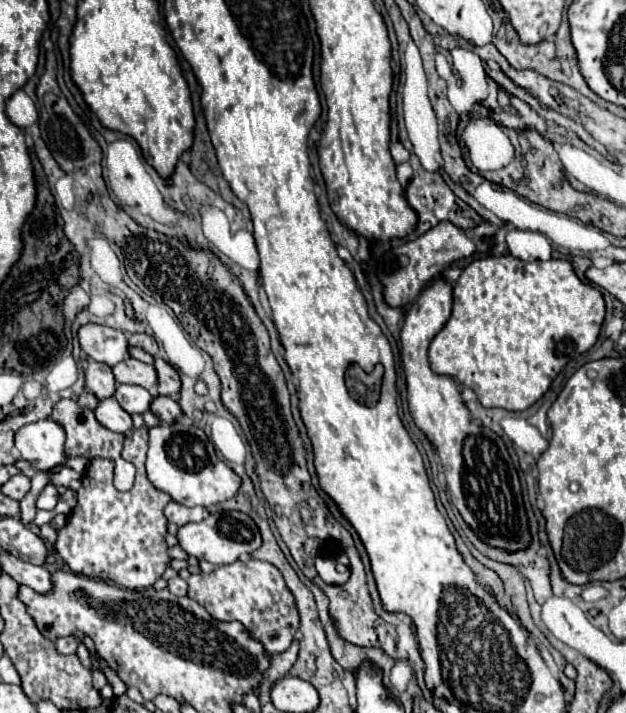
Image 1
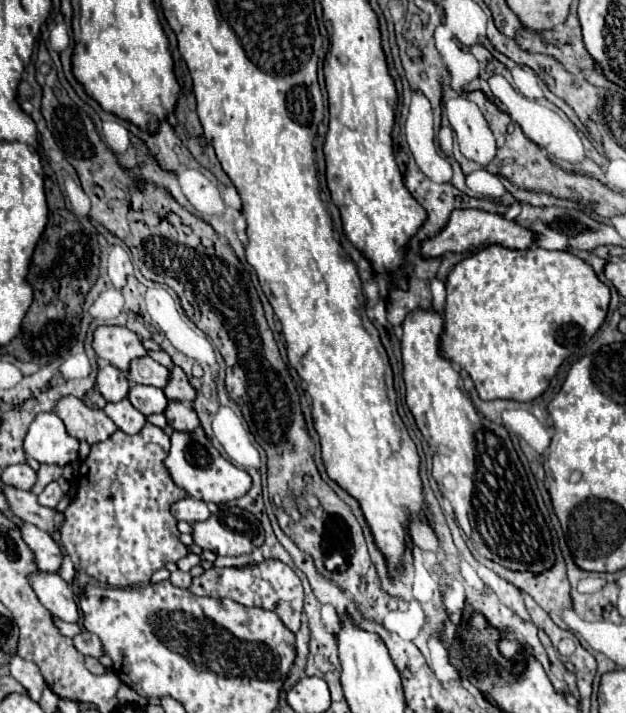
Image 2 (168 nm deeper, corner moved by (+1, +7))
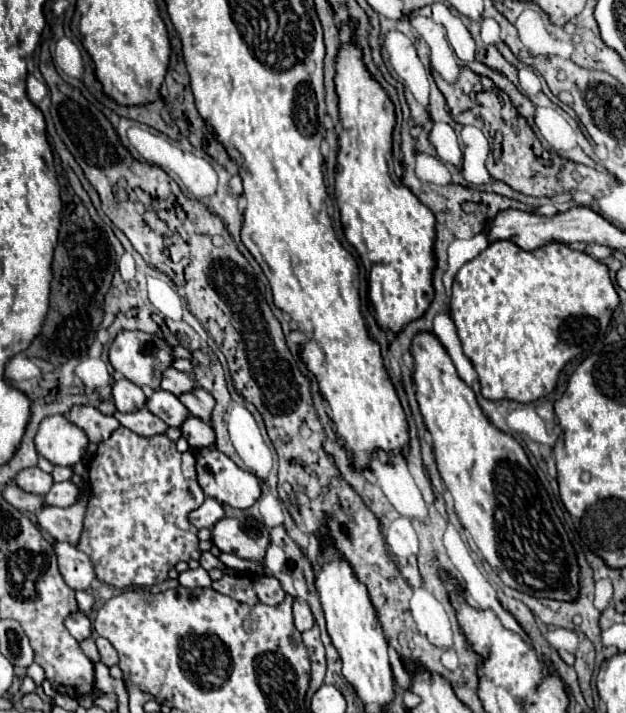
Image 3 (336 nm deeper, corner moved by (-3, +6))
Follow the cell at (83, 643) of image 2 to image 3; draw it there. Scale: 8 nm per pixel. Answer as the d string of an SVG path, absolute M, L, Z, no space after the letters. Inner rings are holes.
M97 637L97 639L95 639L95 643L97 643L99 655L101 655L101 663L105 663L107 667L111 667L111 665L117 665L117 663L119 663L117 651L115 651L115 647L113 647L113 645L111 645L107 639Z

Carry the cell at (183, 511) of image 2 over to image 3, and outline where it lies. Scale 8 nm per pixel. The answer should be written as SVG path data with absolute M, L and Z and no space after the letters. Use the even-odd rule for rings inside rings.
M207 497L205 503L191 511L189 513L189 521L197 527L197 529L203 529L203 527L213 527L219 519L225 517L225 511L223 511L223 505L219 505L215 499Z

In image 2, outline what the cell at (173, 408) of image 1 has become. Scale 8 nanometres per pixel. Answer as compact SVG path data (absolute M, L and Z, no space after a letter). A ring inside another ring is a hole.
M171 400L165 408L165 418L169 422L169 426L173 430L185 430L185 432L193 432L199 426L199 418L195 414L195 410L187 404L187 402L177 402Z

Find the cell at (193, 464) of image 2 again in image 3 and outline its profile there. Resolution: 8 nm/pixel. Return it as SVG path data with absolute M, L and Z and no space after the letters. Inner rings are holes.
M215 447L199 451L197 479L205 495L235 509L249 509L261 495L257 475L239 469L227 455L219 453Z

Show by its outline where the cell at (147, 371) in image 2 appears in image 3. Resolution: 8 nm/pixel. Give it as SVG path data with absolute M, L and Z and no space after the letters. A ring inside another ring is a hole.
M167 369L167 373L163 373L163 381L161 381L161 389L163 391L169 391L173 395L183 395L183 393L189 393L195 389L195 381L183 373L183 371L177 371L177 369Z

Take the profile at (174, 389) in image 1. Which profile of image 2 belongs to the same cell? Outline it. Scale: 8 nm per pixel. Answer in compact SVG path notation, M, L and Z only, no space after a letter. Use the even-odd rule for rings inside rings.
M171 366L169 368L169 382L163 388L165 396L169 400L185 400L185 402L193 402L195 398L195 390L191 388L185 372L179 366Z

